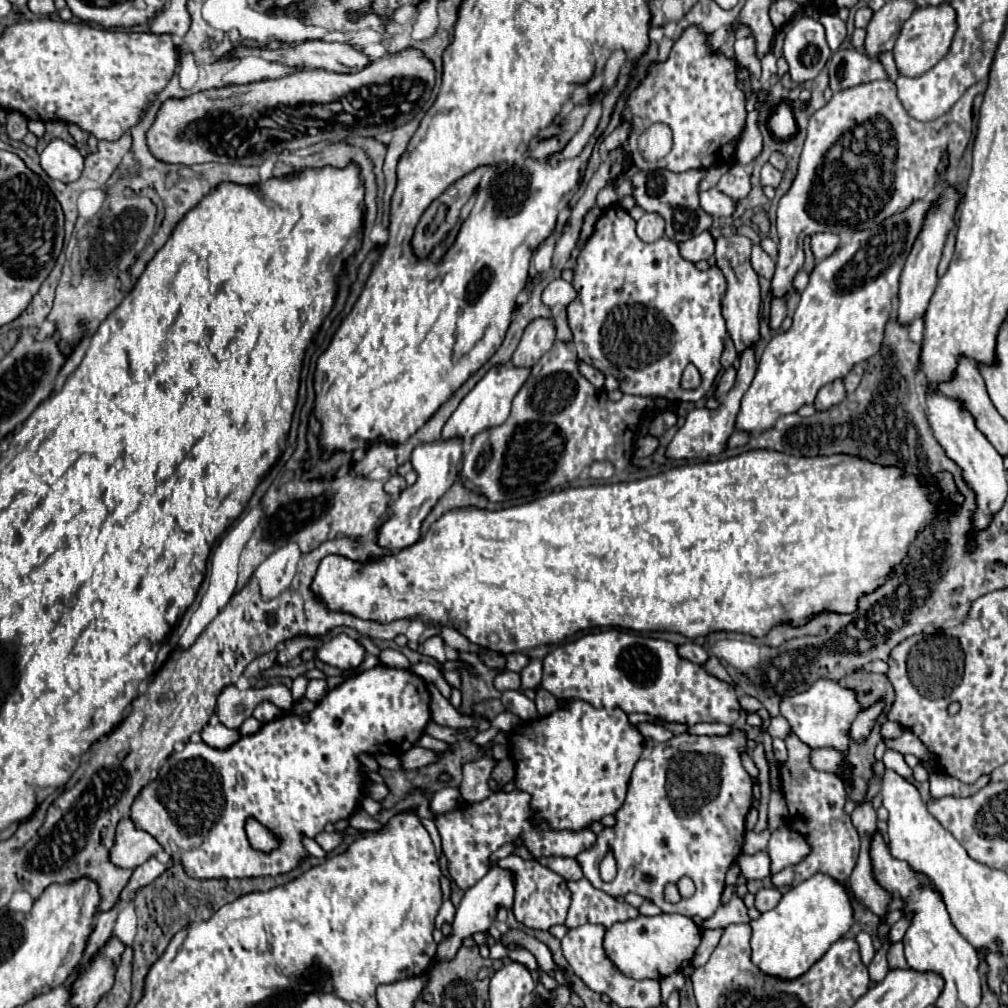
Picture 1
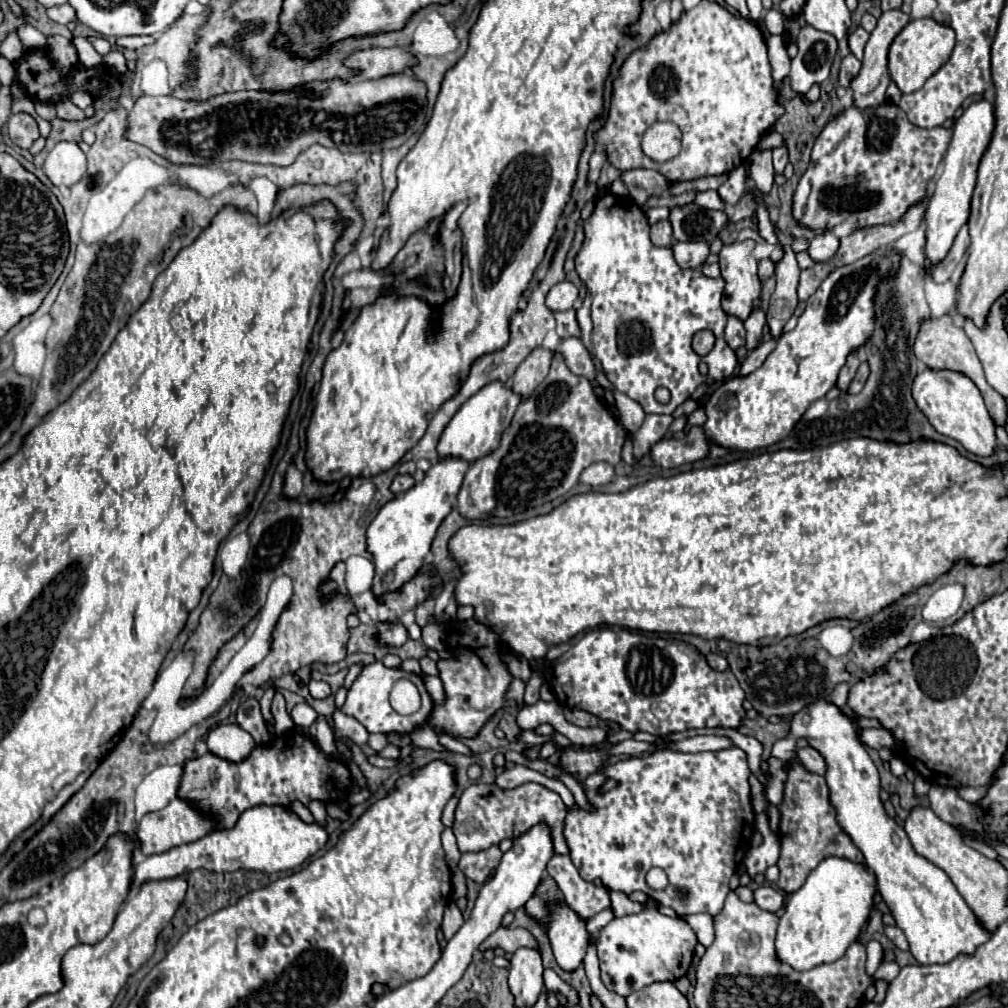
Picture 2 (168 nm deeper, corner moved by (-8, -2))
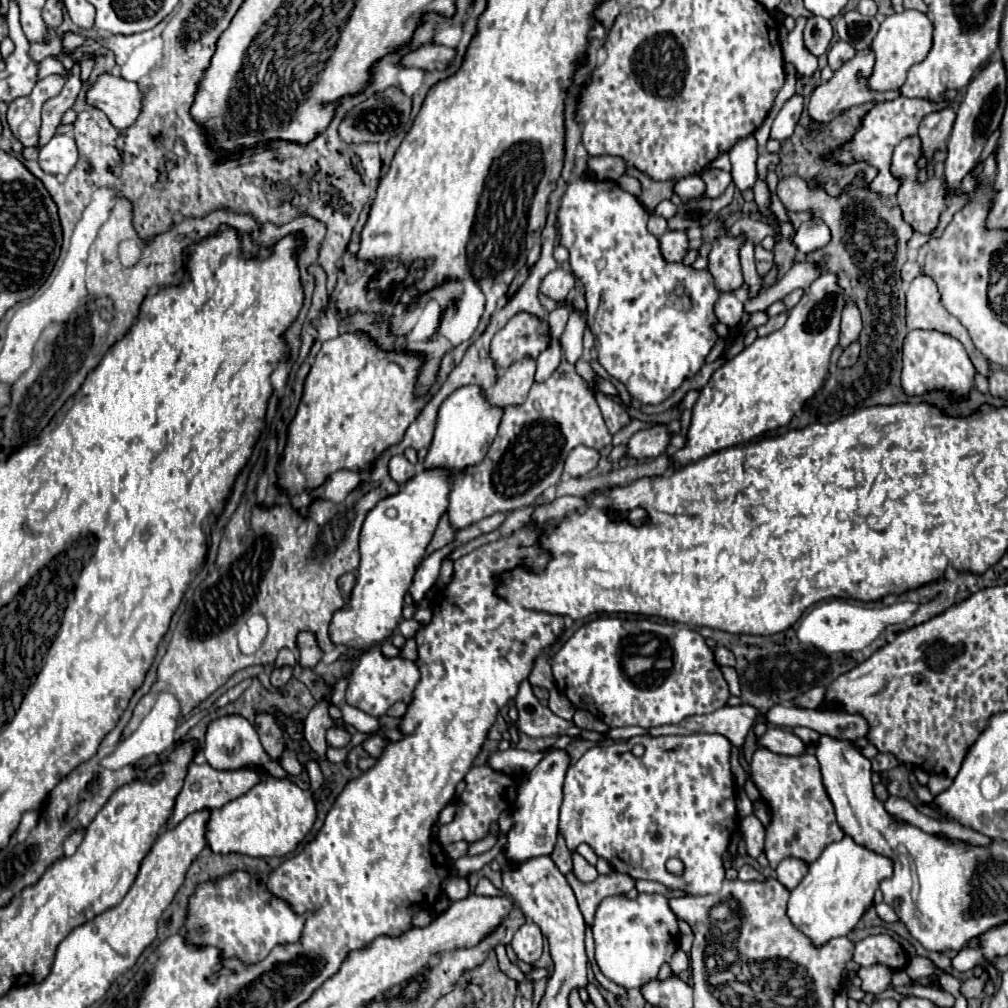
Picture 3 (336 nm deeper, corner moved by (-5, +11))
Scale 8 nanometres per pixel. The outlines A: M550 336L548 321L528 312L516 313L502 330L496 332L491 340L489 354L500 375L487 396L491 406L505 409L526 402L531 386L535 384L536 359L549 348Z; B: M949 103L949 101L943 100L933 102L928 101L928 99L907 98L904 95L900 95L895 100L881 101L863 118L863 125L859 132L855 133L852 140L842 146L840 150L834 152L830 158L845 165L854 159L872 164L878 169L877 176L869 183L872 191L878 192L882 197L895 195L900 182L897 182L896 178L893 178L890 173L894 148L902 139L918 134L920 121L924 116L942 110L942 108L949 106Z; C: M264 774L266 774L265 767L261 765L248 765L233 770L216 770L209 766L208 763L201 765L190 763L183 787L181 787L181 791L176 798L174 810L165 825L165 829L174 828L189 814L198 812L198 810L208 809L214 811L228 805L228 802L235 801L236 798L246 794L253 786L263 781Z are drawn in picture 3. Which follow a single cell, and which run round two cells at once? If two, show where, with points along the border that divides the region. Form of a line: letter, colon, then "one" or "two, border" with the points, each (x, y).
A: two, border (535, 361), (531, 357), (526, 356), (521, 360), (515, 361), (500, 372)
B: one
C: one

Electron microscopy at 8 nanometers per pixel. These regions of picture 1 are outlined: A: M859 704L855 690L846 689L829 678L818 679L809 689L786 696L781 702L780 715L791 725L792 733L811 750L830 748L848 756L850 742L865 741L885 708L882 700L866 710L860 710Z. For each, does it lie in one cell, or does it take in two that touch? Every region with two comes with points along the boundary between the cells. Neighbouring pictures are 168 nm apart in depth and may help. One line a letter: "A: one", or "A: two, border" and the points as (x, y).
A: two, border (860, 710), (849, 727), (848, 737), (850, 741)

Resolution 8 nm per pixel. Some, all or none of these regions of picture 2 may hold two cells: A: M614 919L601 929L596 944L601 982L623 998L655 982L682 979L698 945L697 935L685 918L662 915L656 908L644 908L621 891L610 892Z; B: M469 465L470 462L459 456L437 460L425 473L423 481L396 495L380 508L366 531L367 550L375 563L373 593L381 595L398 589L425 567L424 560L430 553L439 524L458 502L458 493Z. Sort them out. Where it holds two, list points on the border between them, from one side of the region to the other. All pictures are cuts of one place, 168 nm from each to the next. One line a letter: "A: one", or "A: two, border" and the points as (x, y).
A: two, border (644, 908), (639, 912), (614, 918)
B: one

